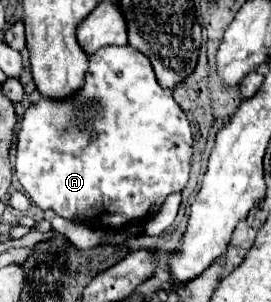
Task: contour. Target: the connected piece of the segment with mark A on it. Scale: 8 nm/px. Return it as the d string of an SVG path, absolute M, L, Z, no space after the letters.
M130 44L126 46L118 46L118 48L100 48L94 56L90 56L90 66L86 72L86 84L82 90L78 90L78 94L66 98L66 100L50 100L50 98L40 98L40 102L36 106L30 106L22 118L22 128L18 134L18 148L16 148L16 176L18 182L22 184L26 196L40 206L42 210L54 210L58 212L62 218L74 220L74 222L90 222L90 224L102 224L108 228L122 228L124 224L132 222L132 220L144 220L150 214L156 214L160 210L160 206L164 204L166 196L172 192L182 192L182 188L188 182L188 172L192 166L192 130L190 130L190 122L186 118L186 114L182 112L182 108L176 104L176 100L172 98L172 92L166 92L154 76L152 64L150 60L136 48L132 48Z

